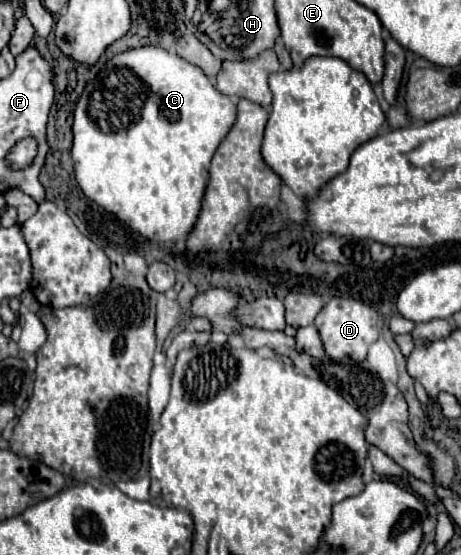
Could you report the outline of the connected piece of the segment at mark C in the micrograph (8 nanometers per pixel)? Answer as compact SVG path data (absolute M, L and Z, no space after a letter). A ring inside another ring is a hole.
M139 47L139 49L131 49L125 51L121 55L115 55L99 73L93 81L87 83L85 91L79 97L79 103L75 107L75 121L73 121L73 161L75 161L75 177L79 187L83 189L83 193L95 201L99 207L103 207L105 211L117 215L127 227L131 227L135 233L139 233L141 237L149 239L149 241L185 241L185 235L189 235L189 231L193 231L193 223L197 223L197 211L201 211L201 195L205 195L205 183L209 181L209 163L213 159L213 151L217 151L221 139L229 133L229 127L233 127L235 123L235 115L237 115L237 107L233 103L233 99L229 99L227 95L219 93L211 81L207 79L207 75L187 63L185 59L167 53L161 47Z

